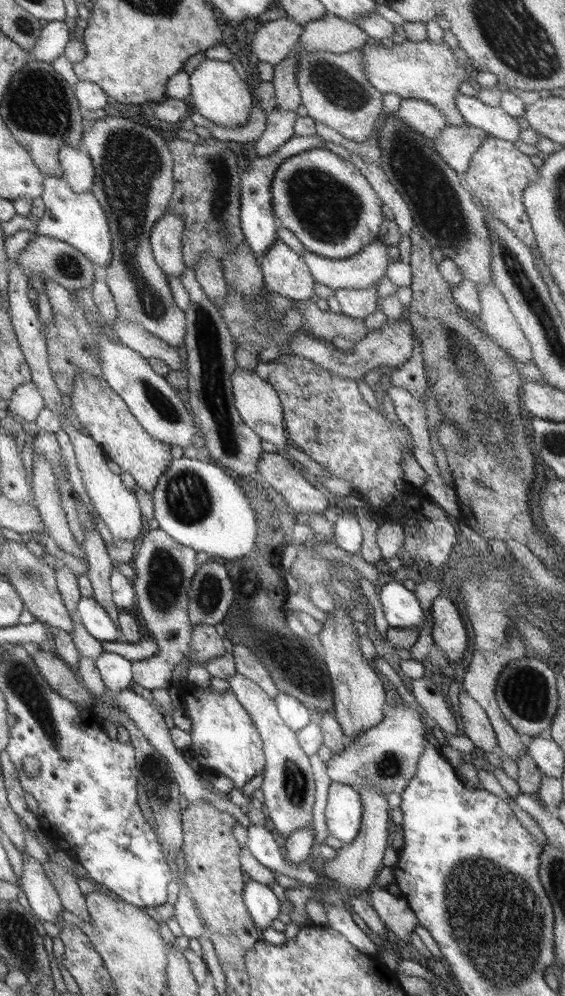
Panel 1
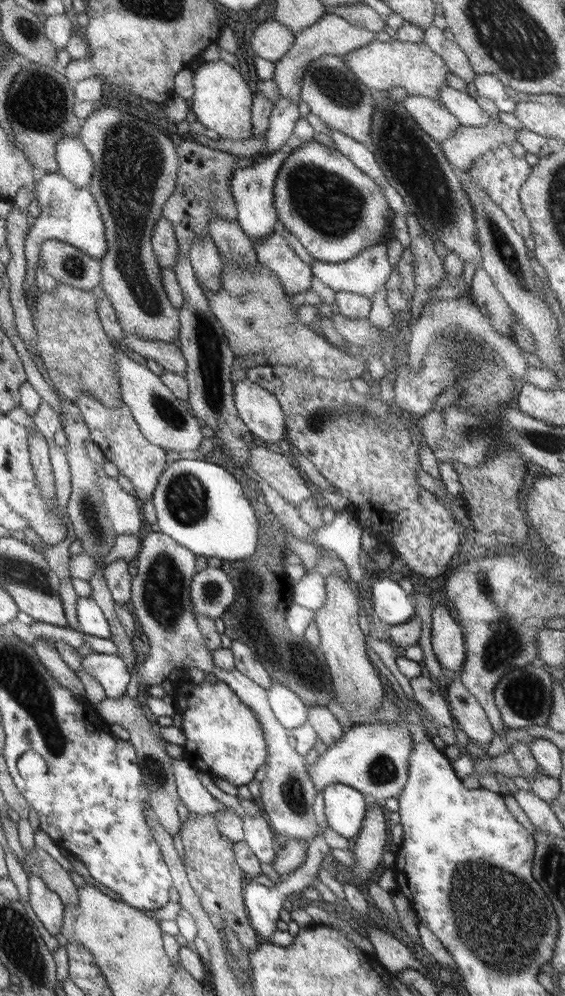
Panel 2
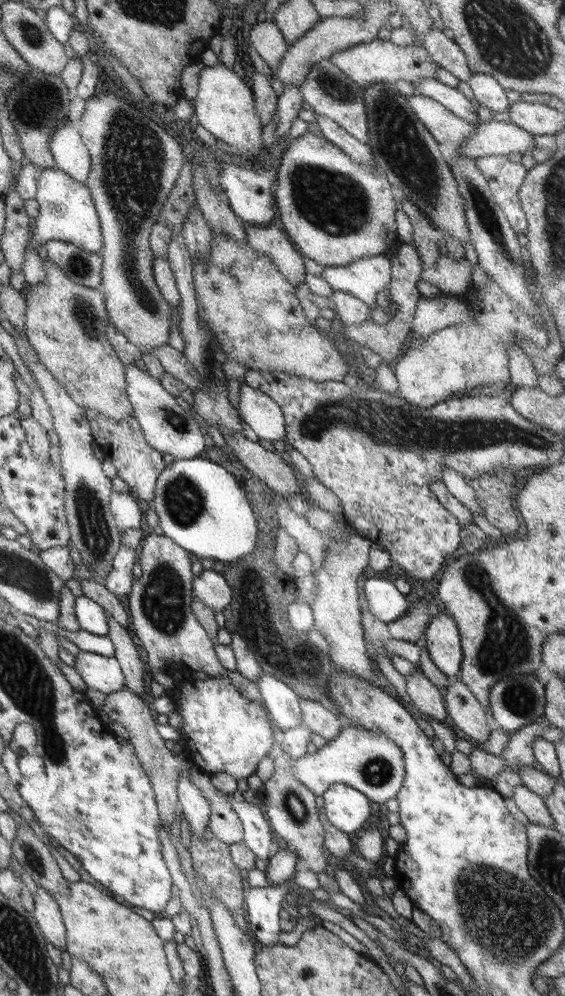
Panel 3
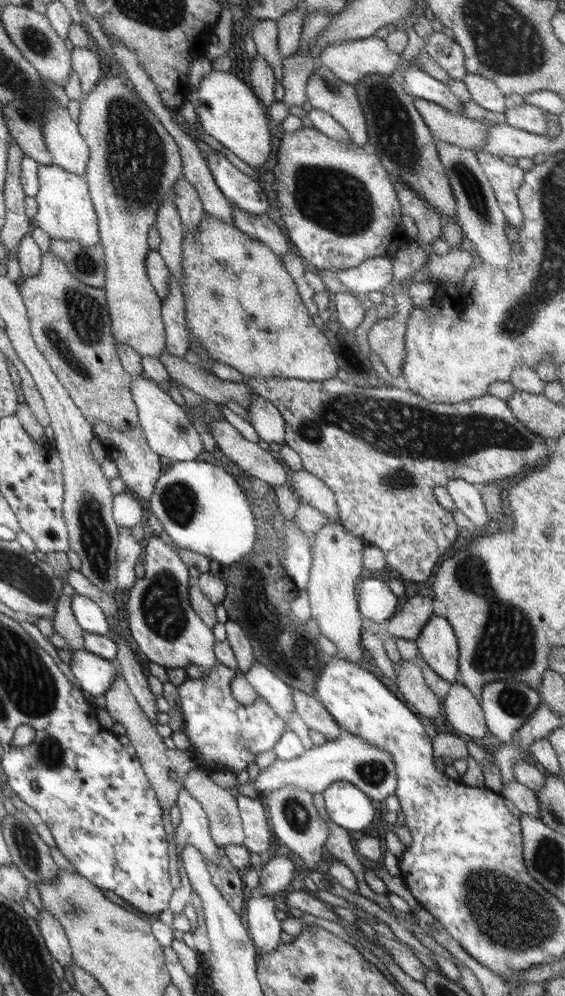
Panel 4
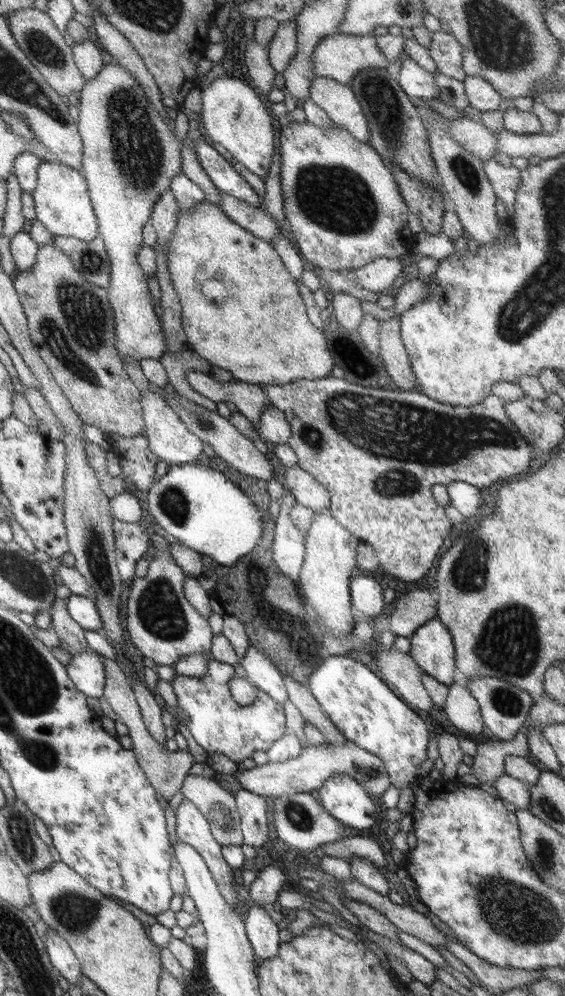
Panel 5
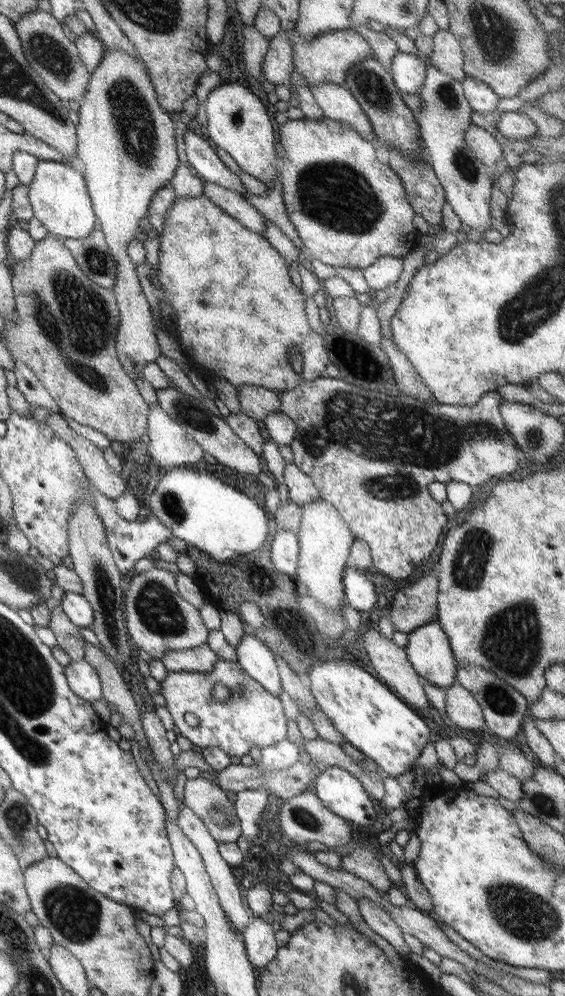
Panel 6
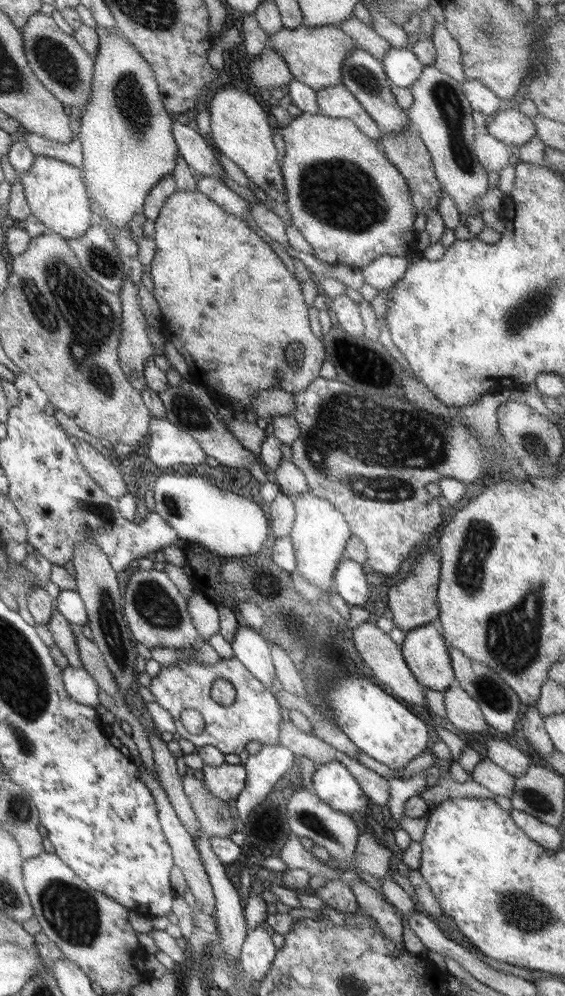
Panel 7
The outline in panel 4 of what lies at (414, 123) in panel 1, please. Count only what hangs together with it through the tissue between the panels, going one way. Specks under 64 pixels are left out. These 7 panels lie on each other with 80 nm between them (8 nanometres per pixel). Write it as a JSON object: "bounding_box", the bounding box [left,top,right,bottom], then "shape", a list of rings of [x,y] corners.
{"bounding_box":[410,97,488,153],"shape":[[[410,97],[415,110],[430,130],[433,140],[441,140],[473,153],[485,145],[488,127],[482,124],[481,120],[469,119],[459,115],[459,112],[451,113],[428,100]]]}

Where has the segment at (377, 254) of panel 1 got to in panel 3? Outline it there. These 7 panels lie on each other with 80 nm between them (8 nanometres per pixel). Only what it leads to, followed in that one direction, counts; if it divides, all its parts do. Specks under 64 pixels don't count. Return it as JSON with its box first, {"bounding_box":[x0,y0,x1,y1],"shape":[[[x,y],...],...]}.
{"bounding_box":[321,255,390,312],"shape":[[[384,255],[363,257],[343,267],[325,267],[321,277],[334,291],[340,291],[364,302],[372,312],[375,295],[390,284],[390,260]]]}

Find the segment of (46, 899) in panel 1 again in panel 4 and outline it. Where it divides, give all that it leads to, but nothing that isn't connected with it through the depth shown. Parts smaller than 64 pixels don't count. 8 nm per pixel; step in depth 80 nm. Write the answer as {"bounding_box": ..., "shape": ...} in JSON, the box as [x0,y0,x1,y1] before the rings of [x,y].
{"bounding_box":[38,910,73,968],"shape":[[[39,910],[38,916],[40,917],[38,929],[48,953],[60,967],[71,968],[73,965],[70,946],[61,925],[47,914],[46,910]]]}

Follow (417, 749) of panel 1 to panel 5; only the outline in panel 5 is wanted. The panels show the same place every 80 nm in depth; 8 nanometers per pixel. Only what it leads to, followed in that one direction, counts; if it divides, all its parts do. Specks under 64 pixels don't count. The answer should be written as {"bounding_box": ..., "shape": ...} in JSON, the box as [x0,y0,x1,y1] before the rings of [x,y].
{"bounding_box":[232,740,390,798],"shape":[[[348,740],[342,744],[328,743],[328,746],[306,745],[301,754],[295,758],[285,762],[255,765],[251,770],[237,769],[232,775],[242,791],[277,798],[284,794],[309,793],[311,790],[318,790],[321,783],[335,774],[353,778],[353,781],[359,783],[371,797],[381,795],[390,785],[389,775],[387,775],[383,763],[376,756]]]}

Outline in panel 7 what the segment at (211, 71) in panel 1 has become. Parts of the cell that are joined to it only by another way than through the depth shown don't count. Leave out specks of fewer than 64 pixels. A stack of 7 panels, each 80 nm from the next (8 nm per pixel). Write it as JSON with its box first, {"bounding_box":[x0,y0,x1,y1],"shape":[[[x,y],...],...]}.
{"bounding_box":[209,88,285,202],"shape":[[[228,88],[211,100],[209,142],[213,149],[225,155],[235,166],[240,168],[247,180],[255,184],[266,198],[282,202],[285,199],[283,177],[280,161],[271,140],[271,126],[267,122],[265,110],[257,104],[257,100],[241,90]]]}

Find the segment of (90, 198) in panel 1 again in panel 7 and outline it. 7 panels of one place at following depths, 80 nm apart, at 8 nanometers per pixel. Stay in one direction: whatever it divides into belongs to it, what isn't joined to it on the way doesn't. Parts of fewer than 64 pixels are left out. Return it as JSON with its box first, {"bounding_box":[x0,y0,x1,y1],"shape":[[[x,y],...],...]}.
{"bounding_box":[18,156,94,239],"shape":[[[34,156],[33,164],[20,174],[18,181],[23,189],[30,214],[35,215],[46,231],[53,231],[64,239],[76,239],[94,223],[90,199],[84,187],[81,170],[57,159]]]}

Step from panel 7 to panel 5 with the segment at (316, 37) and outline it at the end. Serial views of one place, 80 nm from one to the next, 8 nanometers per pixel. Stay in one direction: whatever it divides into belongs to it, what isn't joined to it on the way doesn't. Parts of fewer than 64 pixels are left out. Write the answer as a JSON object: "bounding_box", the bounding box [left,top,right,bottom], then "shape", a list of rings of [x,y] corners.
{"bounding_box":[311,34,389,85],"shape":[[[331,34],[323,38],[313,50],[311,54],[311,74],[314,77],[326,77],[341,85],[348,85],[353,78],[353,74],[357,74],[357,70],[365,70],[365,68],[383,68],[389,67],[387,61],[381,55],[381,51],[377,49],[377,43],[373,35],[352,36],[349,34]]]}

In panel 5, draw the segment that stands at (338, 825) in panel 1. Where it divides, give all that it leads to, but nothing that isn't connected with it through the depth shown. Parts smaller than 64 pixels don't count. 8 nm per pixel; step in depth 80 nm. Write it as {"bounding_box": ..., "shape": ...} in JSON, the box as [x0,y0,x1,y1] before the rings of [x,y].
{"bounding_box":[318,776,375,830],"shape":[[[329,776],[320,784],[318,795],[319,804],[343,826],[365,830],[375,820],[374,798],[349,776]]]}

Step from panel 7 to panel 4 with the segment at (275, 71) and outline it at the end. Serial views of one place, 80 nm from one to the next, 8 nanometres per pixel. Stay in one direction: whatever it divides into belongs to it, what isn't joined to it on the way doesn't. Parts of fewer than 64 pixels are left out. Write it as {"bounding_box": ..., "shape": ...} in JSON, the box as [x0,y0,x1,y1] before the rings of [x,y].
{"bounding_box":[276,8,307,59],"shape":[[[295,8],[287,15],[276,21],[277,53],[281,59],[294,55],[299,47],[299,32],[307,16],[307,8]]]}

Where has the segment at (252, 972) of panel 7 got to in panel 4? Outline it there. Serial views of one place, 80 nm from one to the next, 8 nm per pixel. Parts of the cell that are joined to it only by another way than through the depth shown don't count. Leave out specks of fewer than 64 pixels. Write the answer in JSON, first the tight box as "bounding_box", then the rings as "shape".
{"bounding_box":[245,892,281,956],"shape":[[[251,892],[246,896],[245,918],[247,932],[254,944],[257,956],[273,952],[281,943],[279,939],[279,920],[273,912],[272,896]]]}

